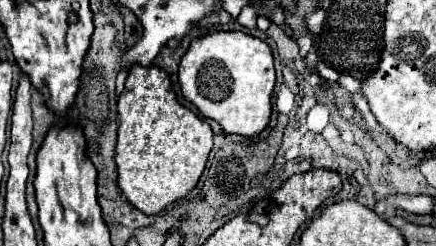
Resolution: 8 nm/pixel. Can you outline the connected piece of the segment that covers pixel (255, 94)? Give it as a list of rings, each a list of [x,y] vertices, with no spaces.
[[[214,31],[194,39],[178,69],[182,95],[198,107],[204,117],[214,119],[226,133],[258,137],[272,117],[272,95],[276,69],[270,45],[244,31]]]

